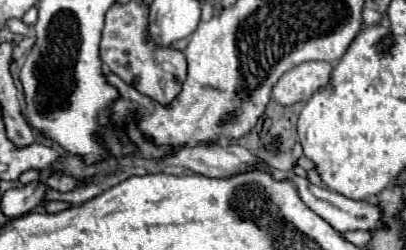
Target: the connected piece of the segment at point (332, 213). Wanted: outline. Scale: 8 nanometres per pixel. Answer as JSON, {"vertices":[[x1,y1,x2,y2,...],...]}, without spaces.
{"vertices":[[269,168,269,172,277,180,291,178,299,188,301,200,317,216,321,216,325,222,329,222,333,226,333,230,337,230,339,234,343,234,347,230,373,230,373,228,383,226,379,222,377,204,363,204,363,202,345,198,329,188,321,188,321,186,311,184,307,178,301,178,295,174,285,174,275,168]]}

